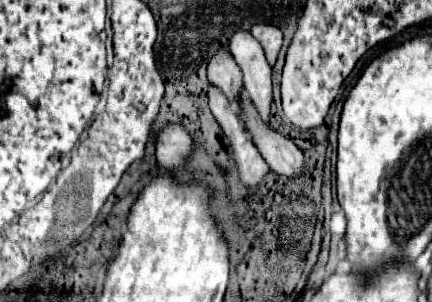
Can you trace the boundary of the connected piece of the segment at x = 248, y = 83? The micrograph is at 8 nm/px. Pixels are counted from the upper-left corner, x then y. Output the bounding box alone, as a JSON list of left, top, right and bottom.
[228,31,272,123]

